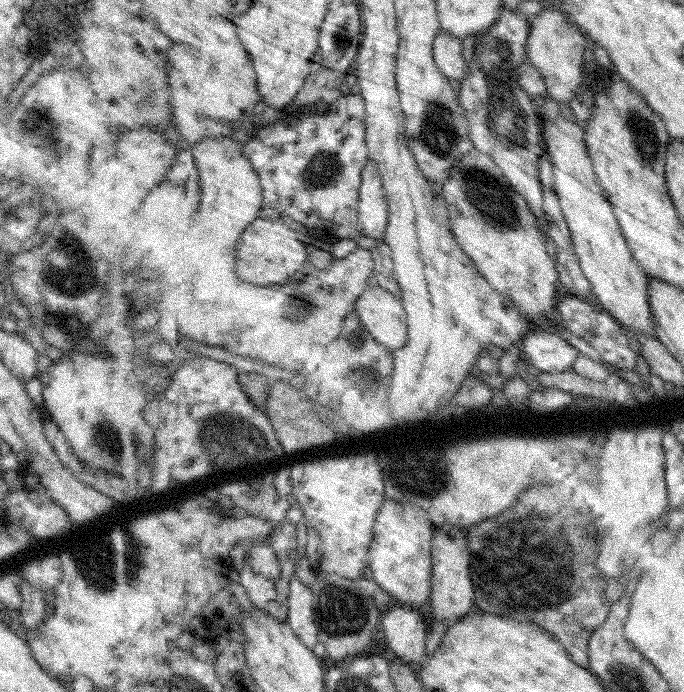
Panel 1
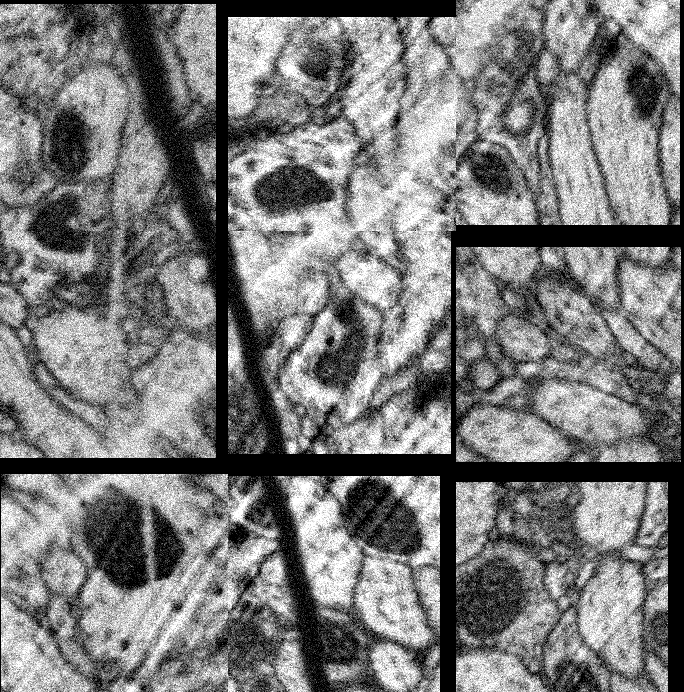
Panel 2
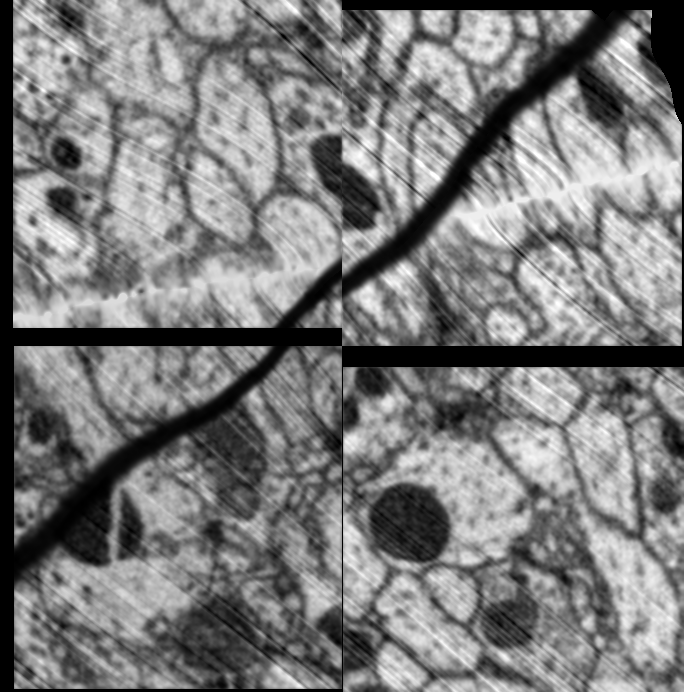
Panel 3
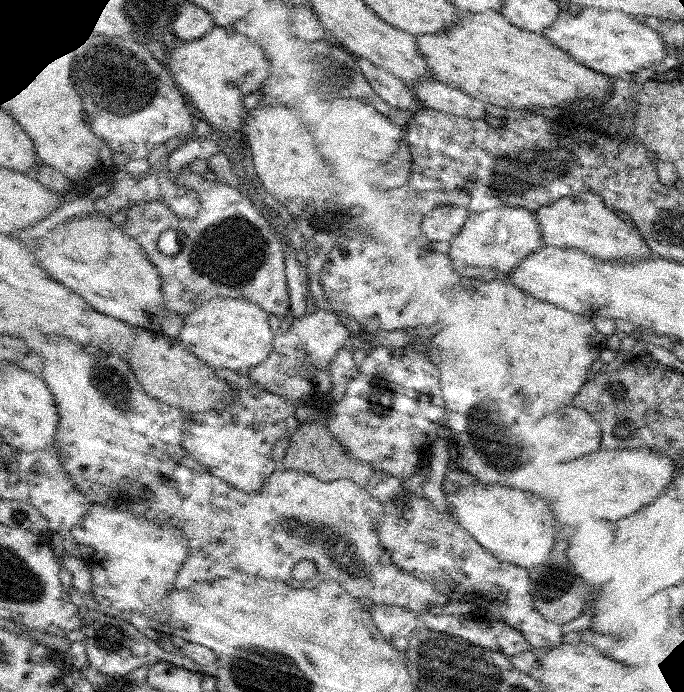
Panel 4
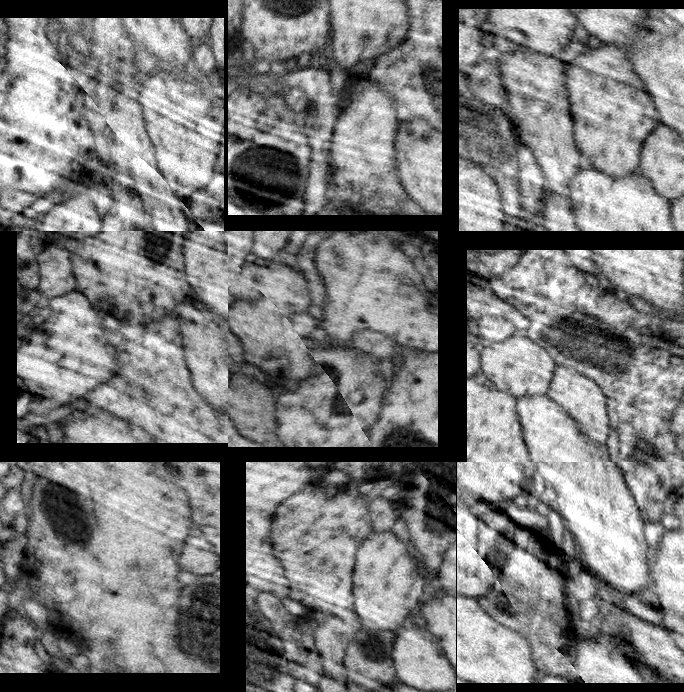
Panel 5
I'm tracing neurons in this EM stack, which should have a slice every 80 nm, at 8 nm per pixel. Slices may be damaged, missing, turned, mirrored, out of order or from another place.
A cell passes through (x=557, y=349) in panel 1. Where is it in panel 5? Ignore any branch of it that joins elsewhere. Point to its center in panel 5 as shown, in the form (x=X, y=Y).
(x=494, y=329)

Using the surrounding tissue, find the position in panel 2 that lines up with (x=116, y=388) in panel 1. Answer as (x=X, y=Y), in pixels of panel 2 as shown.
(x=108, y=333)

